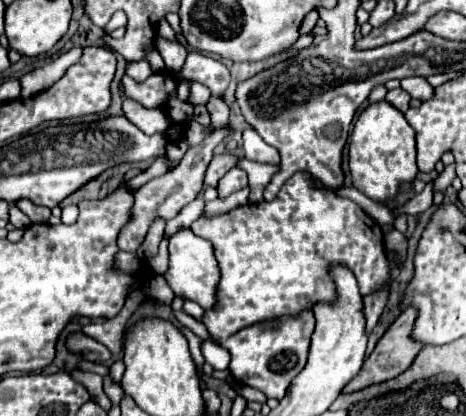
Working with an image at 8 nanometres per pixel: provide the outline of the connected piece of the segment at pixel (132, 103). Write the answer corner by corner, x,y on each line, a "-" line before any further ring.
120,82
120,96
122,96
122,108
124,108
124,116
136,124
142,132
146,134
154,134
154,132
162,132
162,128
168,128
170,124
170,116
168,112
160,110
160,108
144,108
142,104
138,104
136,100
130,100
124,94
124,86

